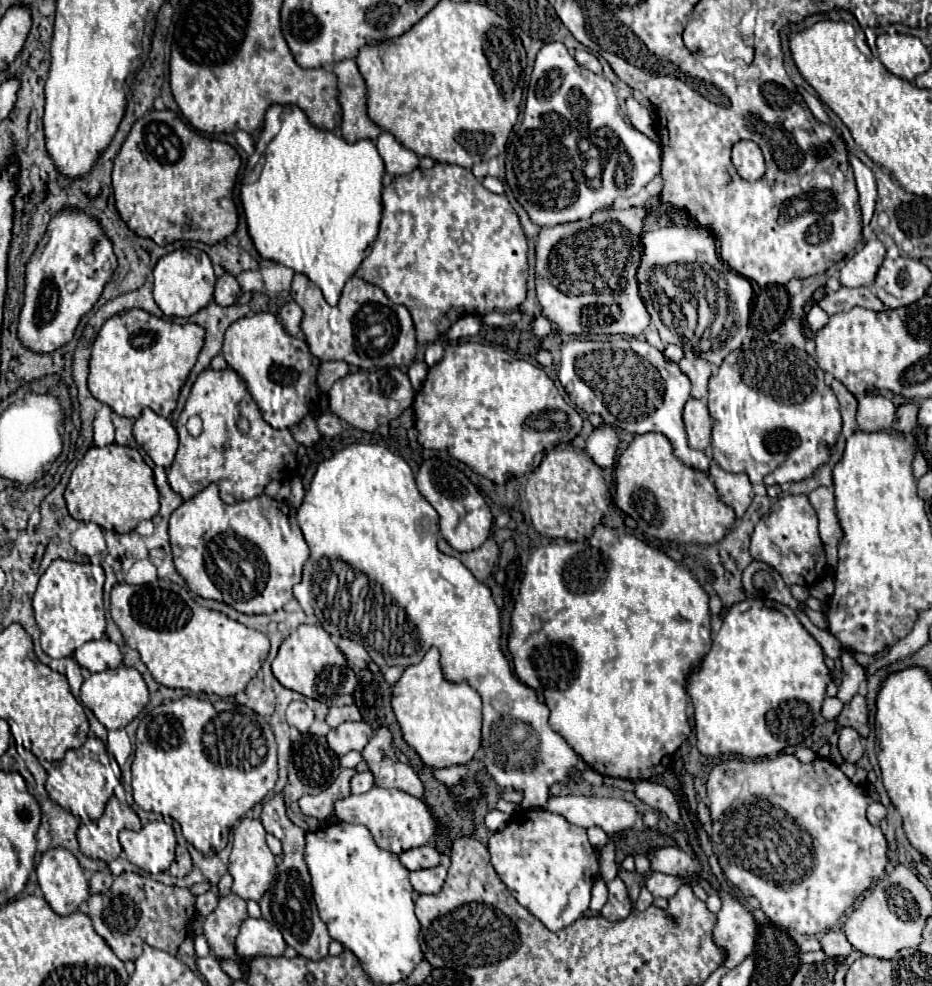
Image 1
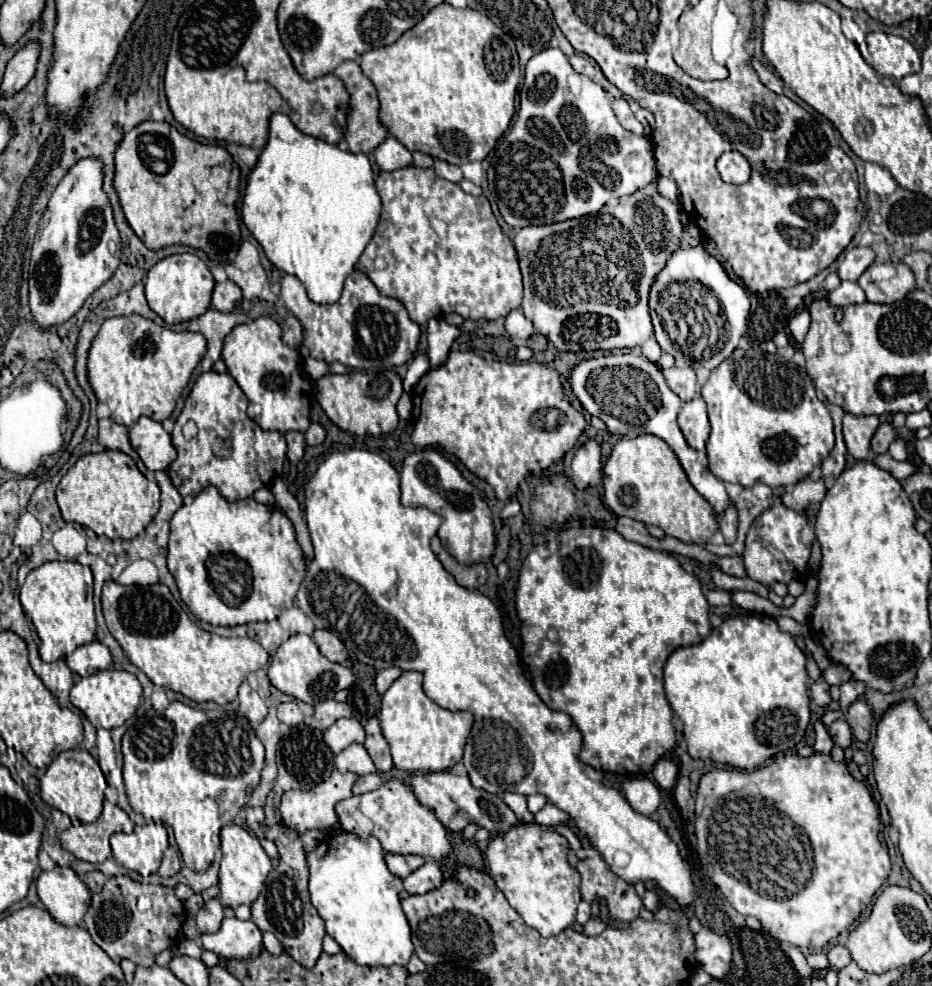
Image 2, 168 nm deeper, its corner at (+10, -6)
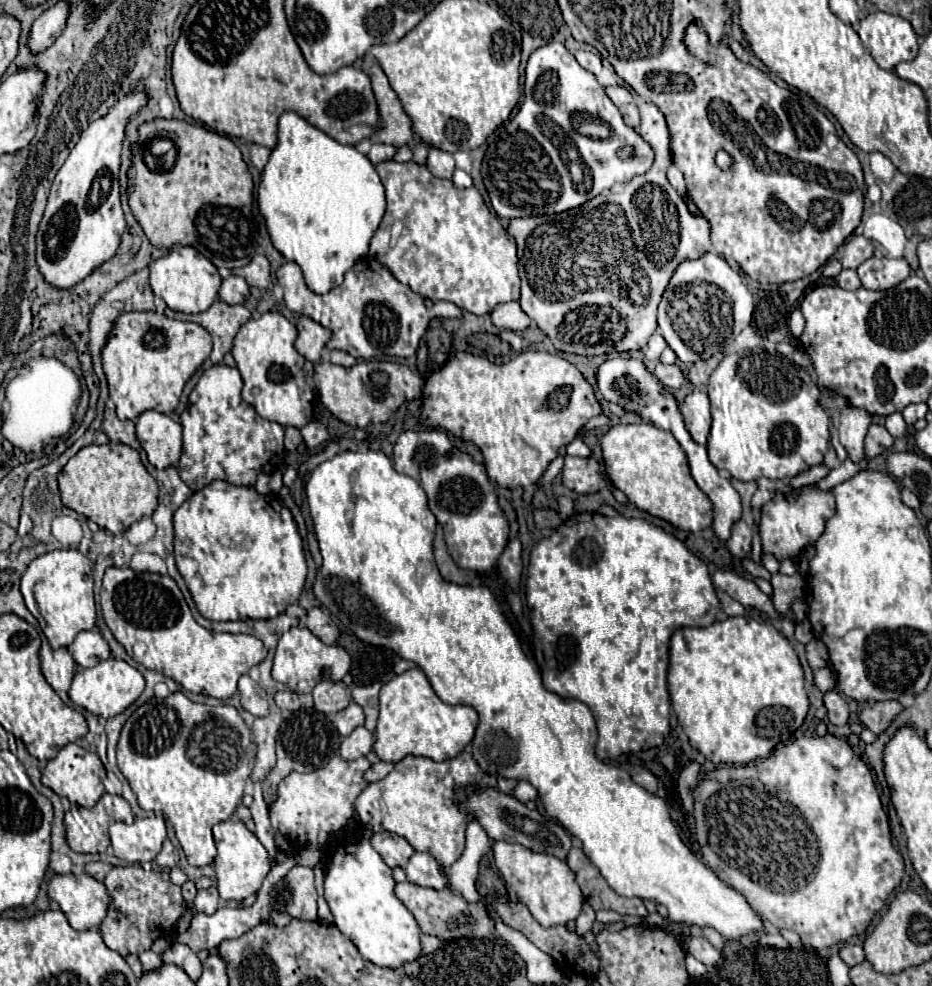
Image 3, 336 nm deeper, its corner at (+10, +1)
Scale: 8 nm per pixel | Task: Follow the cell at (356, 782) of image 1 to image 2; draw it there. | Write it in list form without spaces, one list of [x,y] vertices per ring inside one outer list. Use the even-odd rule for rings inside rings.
[[[377,772],[375,774],[367,774],[367,776],[359,776],[359,780],[353,786],[353,794],[365,794],[365,792],[377,790],[381,784],[383,784],[383,778]]]

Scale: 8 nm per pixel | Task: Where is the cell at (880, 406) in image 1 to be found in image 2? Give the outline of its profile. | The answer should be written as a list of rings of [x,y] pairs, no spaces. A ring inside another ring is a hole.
[[[845,414],[845,418],[843,418],[843,436],[845,436],[849,456],[853,456],[857,460],[867,460],[867,456],[871,454],[869,442],[871,442],[877,426],[879,426],[877,416]]]

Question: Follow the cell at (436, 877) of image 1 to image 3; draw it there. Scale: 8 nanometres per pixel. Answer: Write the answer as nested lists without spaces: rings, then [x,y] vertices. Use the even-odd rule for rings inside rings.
[[[413,853],[407,867],[407,881],[421,885],[421,887],[433,887],[433,889],[445,889],[449,885],[447,875],[443,873],[441,865],[435,861],[431,853]]]

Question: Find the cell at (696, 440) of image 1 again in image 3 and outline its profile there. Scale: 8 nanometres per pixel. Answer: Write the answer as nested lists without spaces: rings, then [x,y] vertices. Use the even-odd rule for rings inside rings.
[[[693,389],[685,401],[679,405],[683,419],[685,419],[685,427],[691,433],[691,437],[699,443],[699,445],[707,445],[707,437],[709,437],[709,427],[711,427],[711,413],[709,413],[709,397],[705,391],[701,389]]]

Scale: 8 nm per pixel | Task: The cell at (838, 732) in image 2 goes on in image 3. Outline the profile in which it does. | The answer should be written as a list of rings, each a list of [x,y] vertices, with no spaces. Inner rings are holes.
[[[829,691],[823,695],[825,707],[827,707],[827,717],[833,725],[845,725],[849,719],[849,707],[847,701],[837,693],[837,691]]]

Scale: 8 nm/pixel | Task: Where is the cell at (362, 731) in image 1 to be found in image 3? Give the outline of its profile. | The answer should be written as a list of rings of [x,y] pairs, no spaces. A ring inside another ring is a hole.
[[[351,703],[347,709],[339,711],[335,717],[333,717],[333,727],[337,729],[339,735],[347,737],[353,729],[361,727],[365,723],[365,715],[363,715],[363,709],[355,703]]]

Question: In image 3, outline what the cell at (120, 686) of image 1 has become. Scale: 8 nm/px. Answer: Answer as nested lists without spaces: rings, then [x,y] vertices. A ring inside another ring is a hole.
[[[109,657],[91,669],[79,671],[69,689],[69,697],[75,705],[85,707],[93,715],[109,719],[109,717],[121,715],[131,703],[135,703],[137,697],[143,693],[143,689],[145,689],[145,679],[135,667],[131,667],[125,661]]]

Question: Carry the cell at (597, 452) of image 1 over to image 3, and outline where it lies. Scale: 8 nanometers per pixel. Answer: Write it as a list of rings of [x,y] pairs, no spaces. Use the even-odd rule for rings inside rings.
[[[565,457],[563,485],[575,493],[595,493],[601,485],[599,461],[595,457]]]

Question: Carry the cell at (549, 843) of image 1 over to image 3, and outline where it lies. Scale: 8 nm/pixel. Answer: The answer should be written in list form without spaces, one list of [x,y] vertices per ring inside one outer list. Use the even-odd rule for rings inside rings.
[[[495,841],[493,855],[495,855],[495,865],[505,879],[507,889],[517,895],[517,899],[531,911],[531,915],[539,925],[553,927],[577,919],[579,909],[583,905],[583,895],[575,881],[575,873],[571,873],[565,861],[553,855],[535,853],[523,845],[509,841]]]

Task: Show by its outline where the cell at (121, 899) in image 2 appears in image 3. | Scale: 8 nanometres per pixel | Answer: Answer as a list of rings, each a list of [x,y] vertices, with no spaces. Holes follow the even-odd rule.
[[[141,865],[113,867],[105,877],[105,887],[111,901],[99,931],[105,945],[121,957],[139,955],[151,949],[155,939],[173,933],[177,919],[185,911],[181,887],[171,883],[169,871],[147,871]]]

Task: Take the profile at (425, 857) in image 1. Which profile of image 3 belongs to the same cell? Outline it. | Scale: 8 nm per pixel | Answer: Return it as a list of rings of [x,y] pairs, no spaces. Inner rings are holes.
[[[375,833],[371,845],[389,867],[405,867],[409,857],[415,853],[415,849],[403,837],[393,837],[389,833]]]

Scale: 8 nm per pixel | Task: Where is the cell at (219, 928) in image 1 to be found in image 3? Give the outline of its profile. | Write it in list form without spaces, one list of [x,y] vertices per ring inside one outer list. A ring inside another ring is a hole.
[[[209,887],[209,889],[199,891],[197,897],[195,897],[193,907],[195,907],[195,911],[205,913],[205,915],[215,913],[219,909],[219,893],[217,893],[217,887]]]

